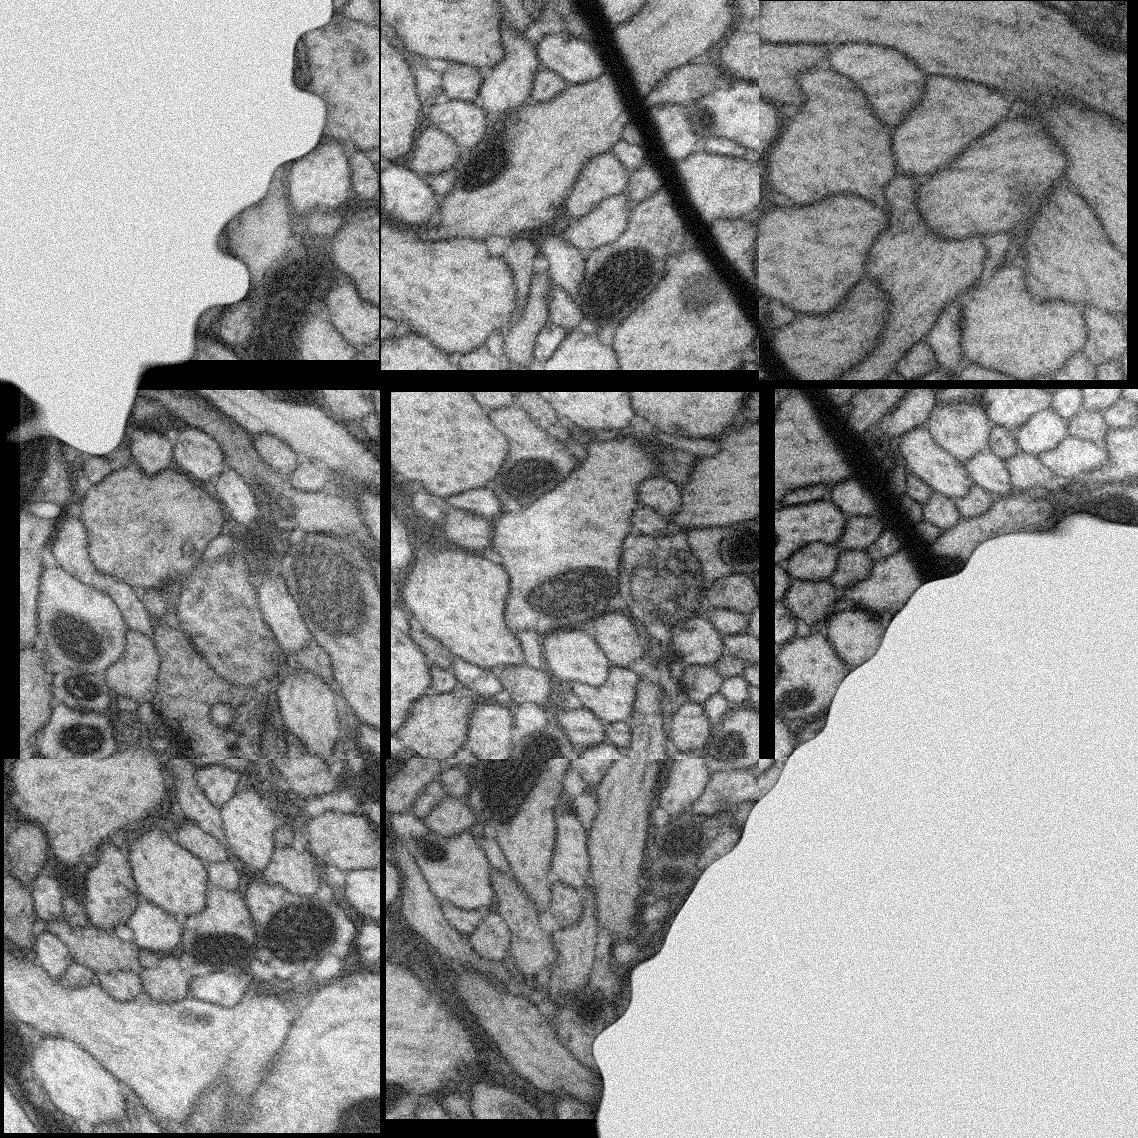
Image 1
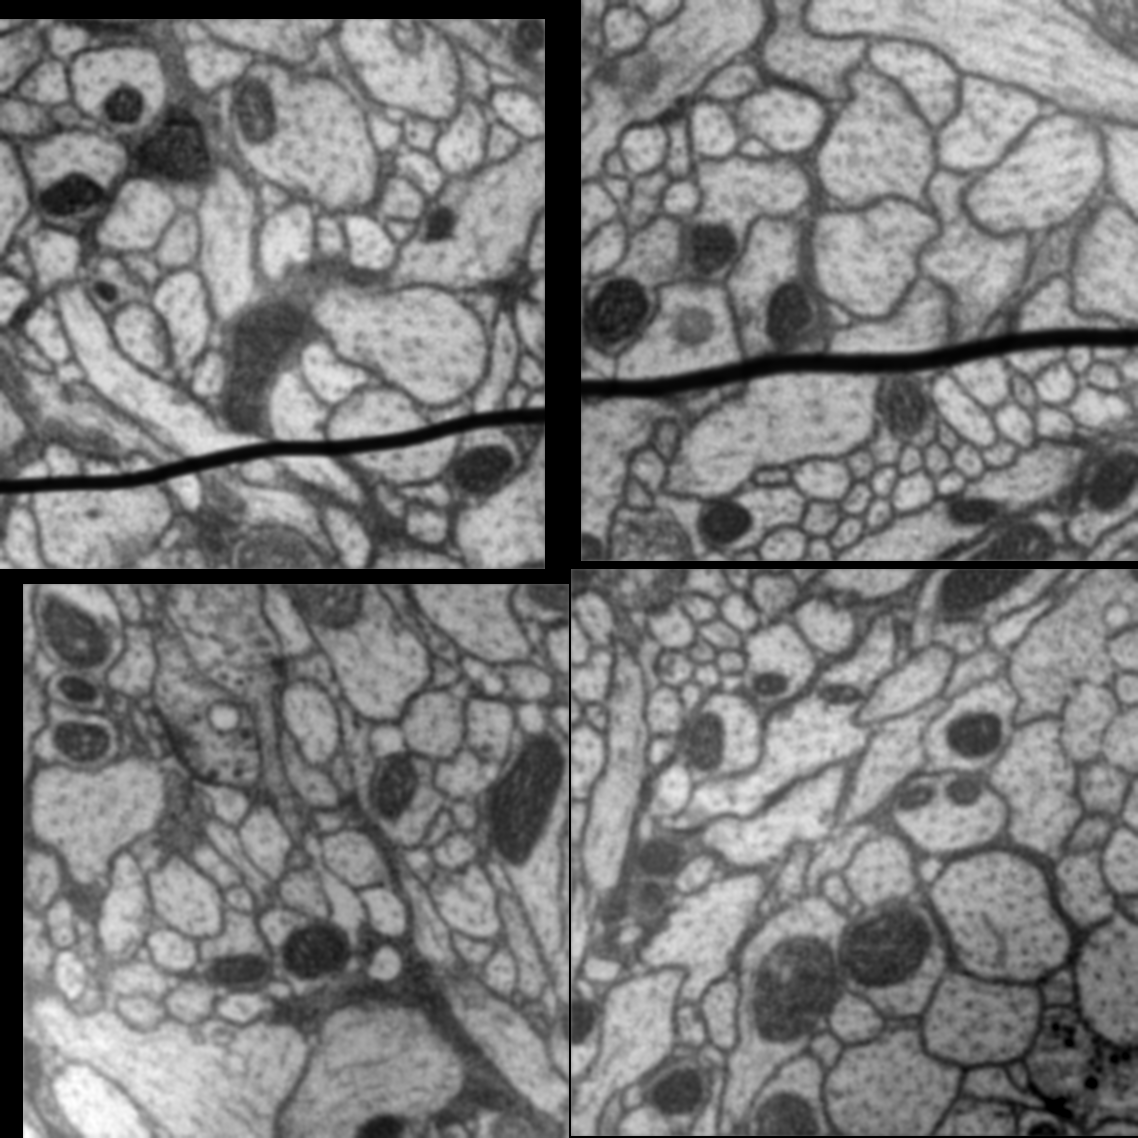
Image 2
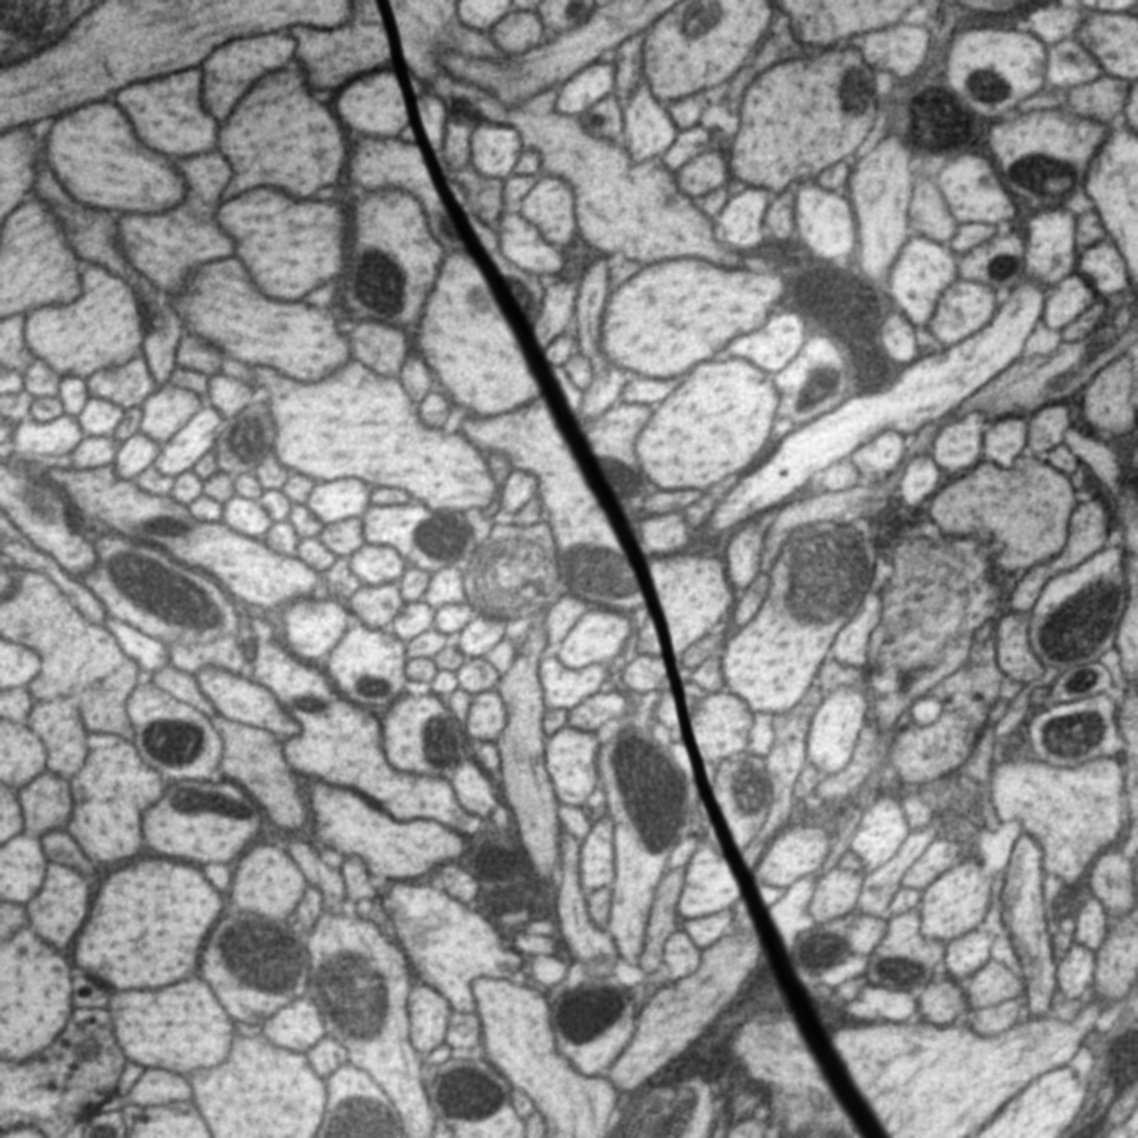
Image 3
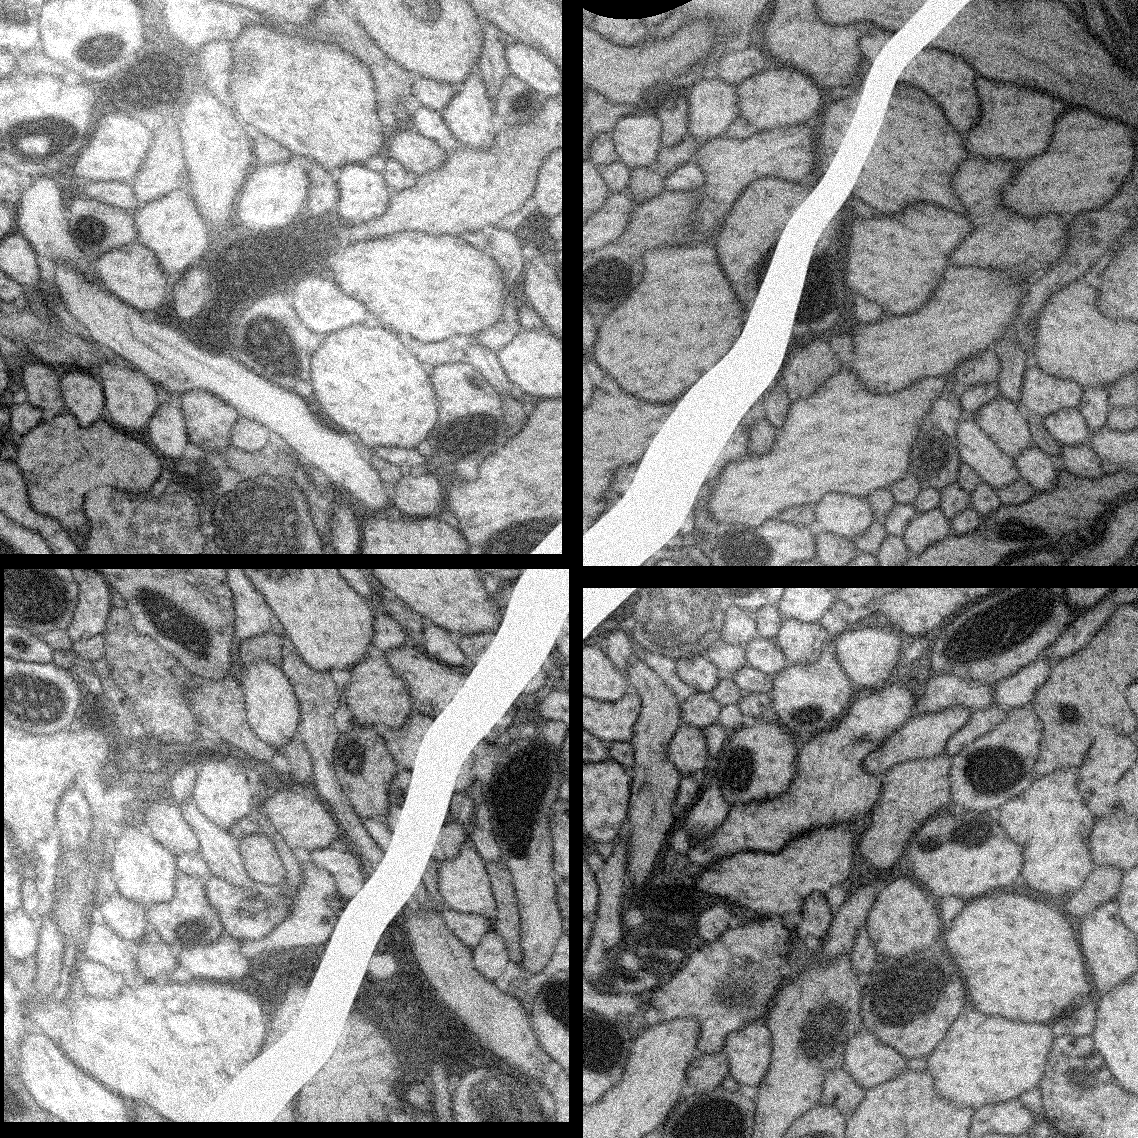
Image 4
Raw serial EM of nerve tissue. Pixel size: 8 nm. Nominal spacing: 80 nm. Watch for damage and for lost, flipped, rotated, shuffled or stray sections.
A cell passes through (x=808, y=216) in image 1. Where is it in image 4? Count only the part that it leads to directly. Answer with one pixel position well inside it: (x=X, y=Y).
(x=896, y=262)

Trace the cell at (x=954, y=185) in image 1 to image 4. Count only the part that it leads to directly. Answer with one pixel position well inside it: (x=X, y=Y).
(x=1090, y=157)

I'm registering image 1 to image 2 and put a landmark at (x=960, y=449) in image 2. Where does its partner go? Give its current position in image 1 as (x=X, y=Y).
(x=933, y=504)

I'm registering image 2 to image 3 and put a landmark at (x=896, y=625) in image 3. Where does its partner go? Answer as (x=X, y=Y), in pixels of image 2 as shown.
(x=253, y=626)

